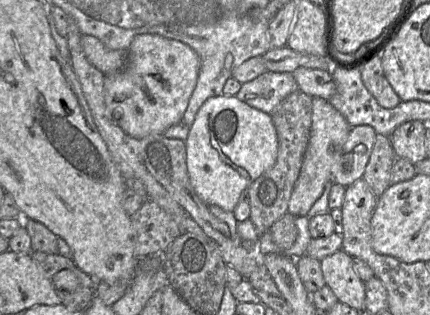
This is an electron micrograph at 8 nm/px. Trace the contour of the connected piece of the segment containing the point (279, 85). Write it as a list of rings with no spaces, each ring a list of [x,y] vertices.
[[[266,71],[242,84],[236,97],[249,106],[270,114],[283,99],[297,90],[298,84],[292,73]]]

